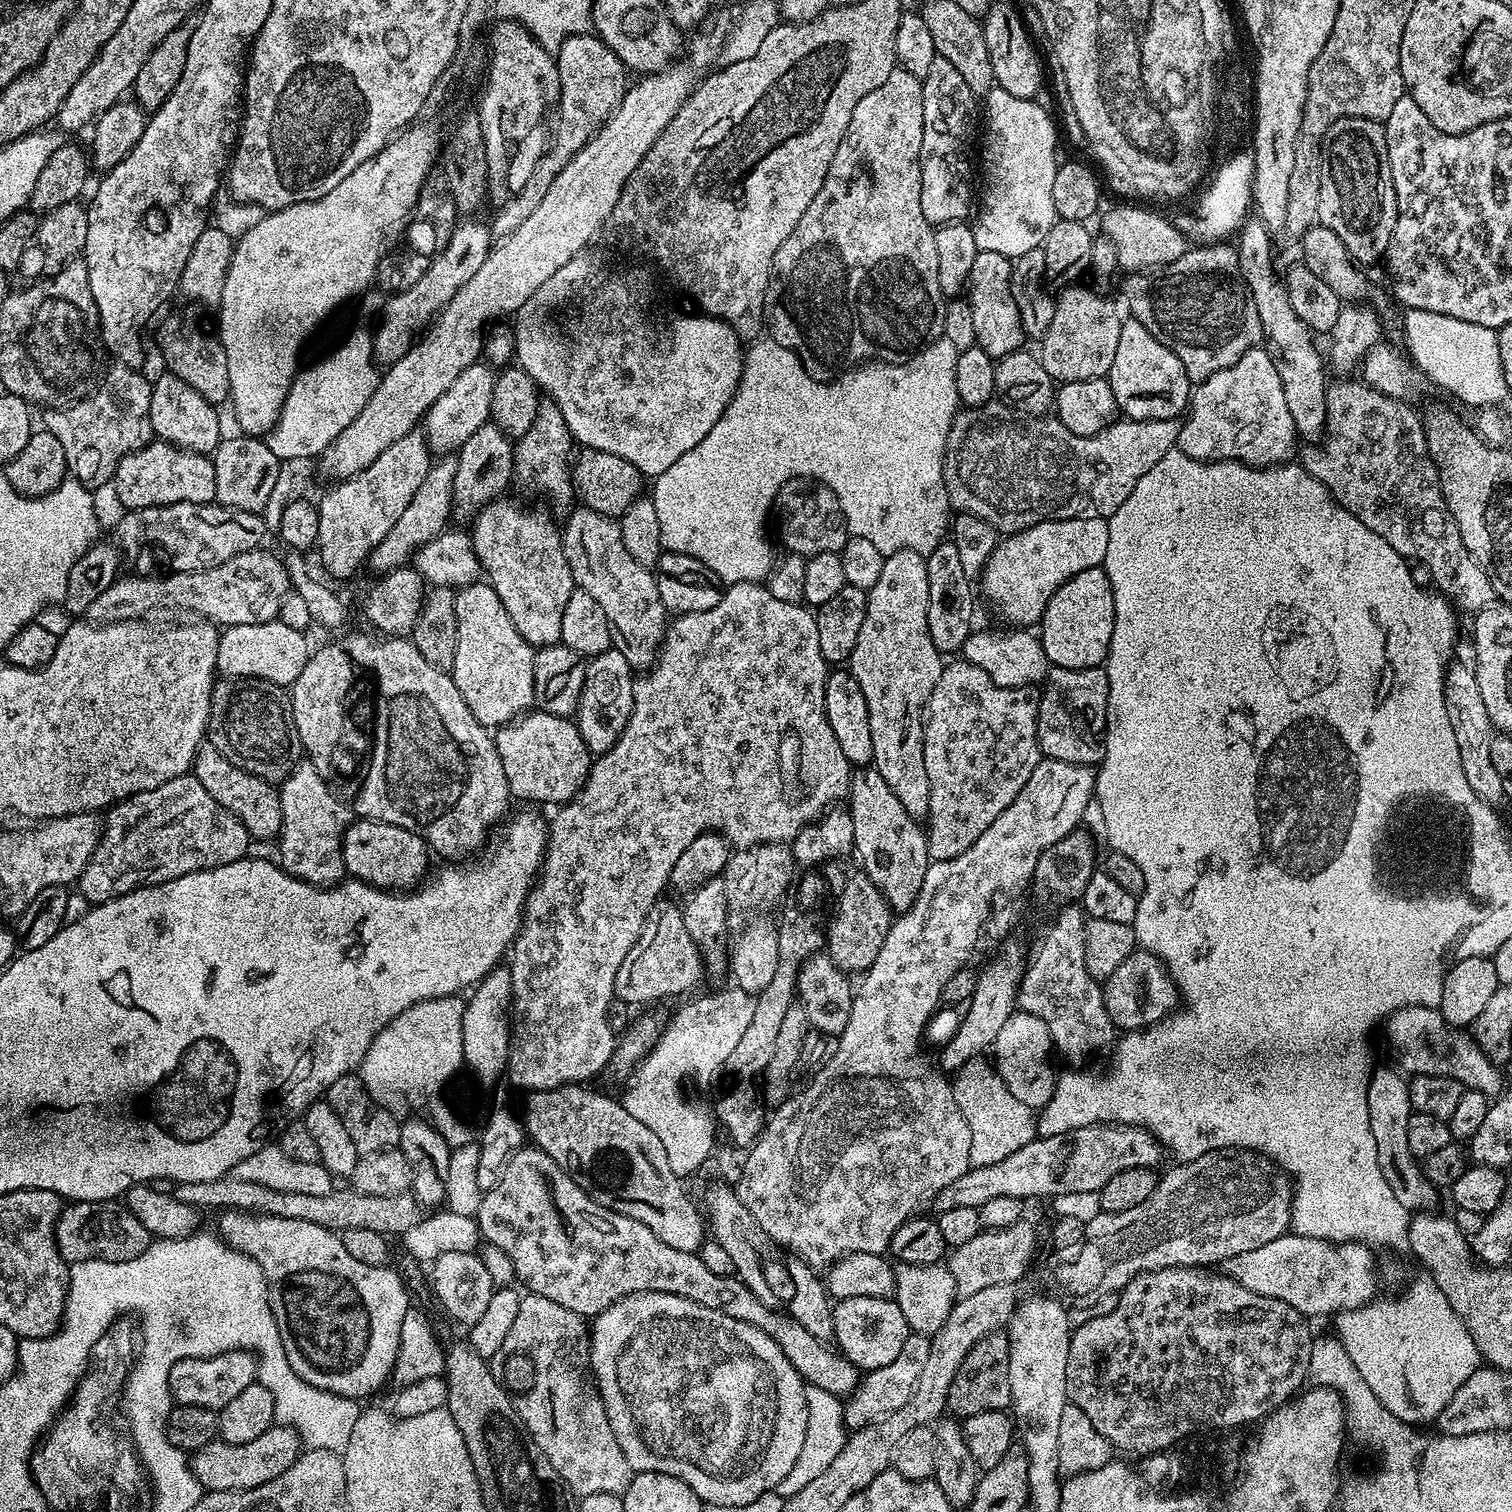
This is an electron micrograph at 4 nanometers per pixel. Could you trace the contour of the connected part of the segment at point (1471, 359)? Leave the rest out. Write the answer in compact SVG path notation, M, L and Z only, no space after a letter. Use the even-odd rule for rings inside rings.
M1417 308L1403 314L1404 336L1408 339L1407 355L1431 383L1433 380L1438 387L1453 392L1468 404L1474 403L1476 396L1485 396L1488 399L1485 401L1496 402L1492 400L1500 400L1506 395L1493 329Z

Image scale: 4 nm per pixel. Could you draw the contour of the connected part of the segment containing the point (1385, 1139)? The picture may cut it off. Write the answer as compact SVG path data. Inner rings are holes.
M1380 1068L1373 1071L1369 1079L1367 1096L1367 1114L1370 1115L1370 1130L1377 1150L1378 1168L1383 1179L1390 1185L1402 1206L1410 1212L1435 1209L1439 1189L1425 1177L1423 1167L1416 1157L1410 1155L1406 1131L1411 1116L1407 1079L1397 1070Z

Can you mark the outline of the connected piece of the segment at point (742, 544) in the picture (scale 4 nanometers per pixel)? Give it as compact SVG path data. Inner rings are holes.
M771 338L763 339L757 339L755 341L757 344L749 352L747 349L742 360L740 377L735 382L734 391L724 407L724 412L714 422L712 429L705 433L697 445L689 449L686 454L682 454L682 458L678 458L678 462L674 462L674 466L670 466L670 470L655 477L656 489L650 492L650 499L654 502L658 514L661 545L667 551L690 554L694 558L698 558L698 562L705 564L709 573L725 585L767 581L768 574L774 567L772 548L768 545L767 534L764 533L764 519L768 516L768 507L770 509L773 507L781 486L787 480L807 478L813 482L825 484L830 490L834 490L834 494L842 506L842 514L844 521L848 524L849 533L874 542L874 546L878 546L878 550L885 554L898 550L914 550L927 558L939 544L945 543L950 532L948 487L944 484L944 444L948 441L952 419L956 417L958 411L956 394L957 348L946 339L937 338L936 341L933 339L931 343L921 347L915 355L905 362L864 362L853 367L856 368L853 372L841 371L839 375L832 378L837 378L837 380L823 384L820 381L823 379L817 378L813 373L804 369L804 361L796 355L793 349L782 346Z

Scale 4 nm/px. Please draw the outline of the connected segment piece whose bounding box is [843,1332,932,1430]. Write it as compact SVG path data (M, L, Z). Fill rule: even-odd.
M912 1332L906 1338L902 1351L896 1355L894 1362L881 1368L873 1368L863 1377L859 1388L847 1397L843 1405L844 1427L848 1430L859 1430L867 1424L873 1424L876 1420L888 1416L891 1412L897 1412L916 1391L916 1383L926 1367L926 1358L930 1355L931 1339L923 1332Z

